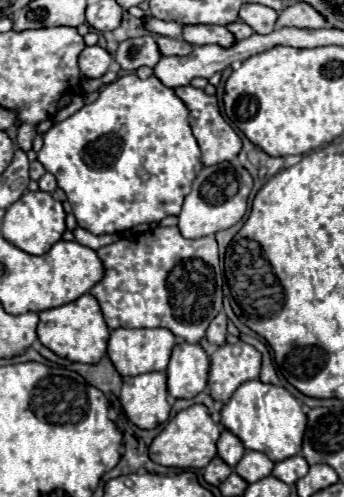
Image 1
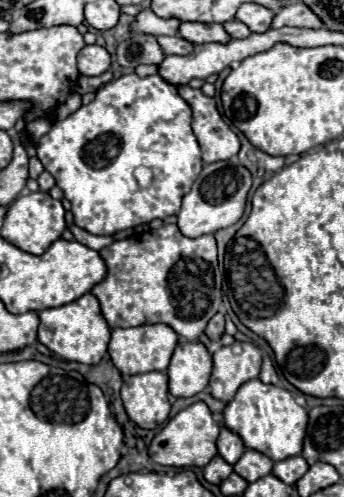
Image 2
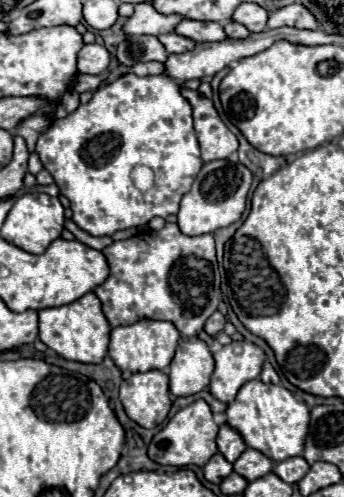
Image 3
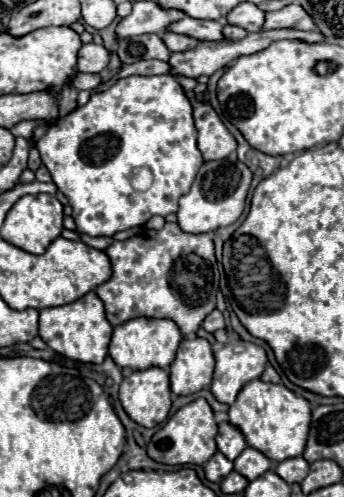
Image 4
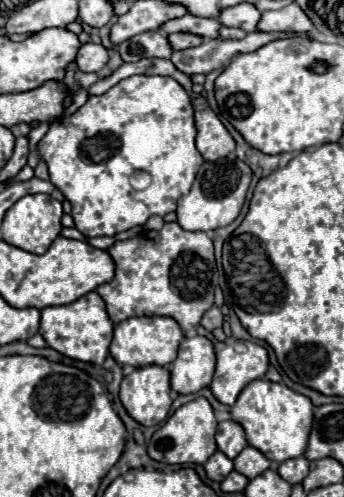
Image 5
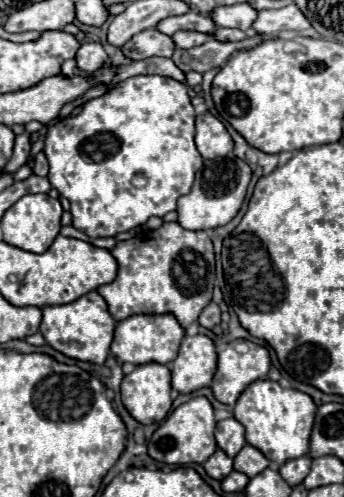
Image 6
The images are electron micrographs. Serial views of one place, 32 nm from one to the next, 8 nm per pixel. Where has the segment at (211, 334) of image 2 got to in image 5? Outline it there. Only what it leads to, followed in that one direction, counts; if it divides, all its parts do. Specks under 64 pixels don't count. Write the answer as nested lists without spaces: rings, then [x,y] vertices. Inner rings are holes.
[[[212,306],[208,312],[204,312],[200,324],[206,328],[206,330],[214,330],[214,328],[220,328],[222,326],[222,312],[218,306]]]

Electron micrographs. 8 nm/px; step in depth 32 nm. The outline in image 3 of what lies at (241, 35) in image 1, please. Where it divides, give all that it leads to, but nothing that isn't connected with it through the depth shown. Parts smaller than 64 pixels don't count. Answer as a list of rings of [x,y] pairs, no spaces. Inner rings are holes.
[[[230,20],[226,24],[222,22],[222,26],[224,26],[224,32],[226,32],[228,38],[246,38],[250,34],[242,24],[236,24],[236,22],[230,22]]]

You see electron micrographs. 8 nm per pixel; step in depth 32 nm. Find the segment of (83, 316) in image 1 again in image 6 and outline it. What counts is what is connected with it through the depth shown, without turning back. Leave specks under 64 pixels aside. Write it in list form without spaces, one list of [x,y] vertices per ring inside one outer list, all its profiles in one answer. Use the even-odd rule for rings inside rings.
[[[88,292],[70,304],[46,306],[42,310],[40,332],[44,334],[46,342],[54,350],[58,350],[74,360],[104,364],[104,360],[110,354],[110,342],[114,338],[114,328],[116,328],[116,320],[110,316],[108,304],[104,302],[104,298],[98,292]]]

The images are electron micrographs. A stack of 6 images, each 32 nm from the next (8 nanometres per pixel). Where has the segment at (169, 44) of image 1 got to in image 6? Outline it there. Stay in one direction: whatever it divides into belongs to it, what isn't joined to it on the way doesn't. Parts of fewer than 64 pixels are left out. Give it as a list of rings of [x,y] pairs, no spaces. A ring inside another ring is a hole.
[[[184,30],[184,32],[176,32],[172,38],[174,38],[174,44],[178,48],[192,48],[192,46],[204,44],[210,36],[204,34],[204,32],[188,32],[188,30]]]

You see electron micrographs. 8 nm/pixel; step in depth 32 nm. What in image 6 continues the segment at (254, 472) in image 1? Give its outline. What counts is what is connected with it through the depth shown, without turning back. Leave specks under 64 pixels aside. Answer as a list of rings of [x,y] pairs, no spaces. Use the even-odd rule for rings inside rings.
[[[246,444],[246,446],[234,456],[234,468],[236,468],[238,472],[244,472],[248,478],[260,474],[264,468],[268,468],[268,464],[270,464],[270,462],[266,460],[266,456],[264,456],[258,448],[254,448],[254,446],[250,446],[250,444]]]

